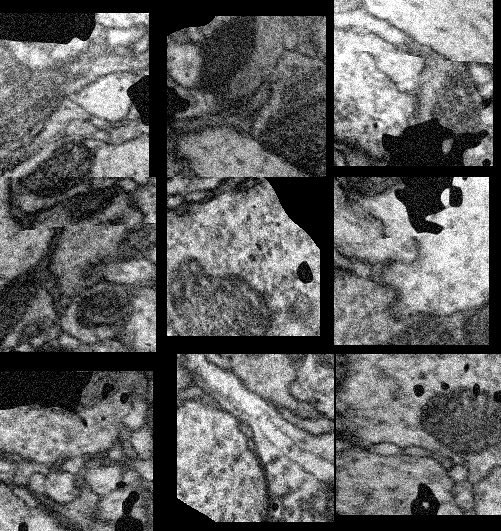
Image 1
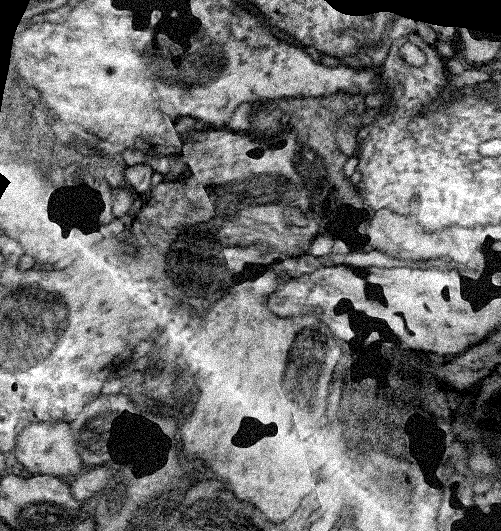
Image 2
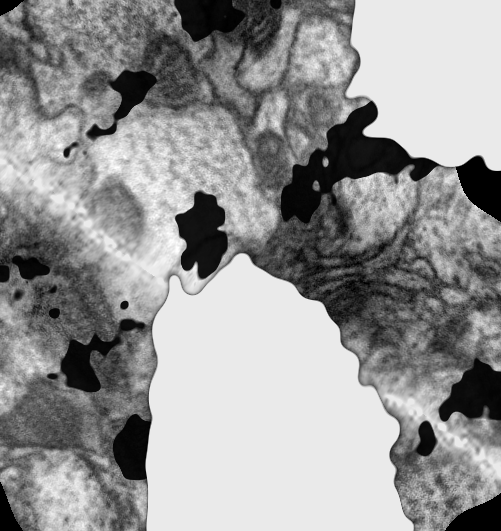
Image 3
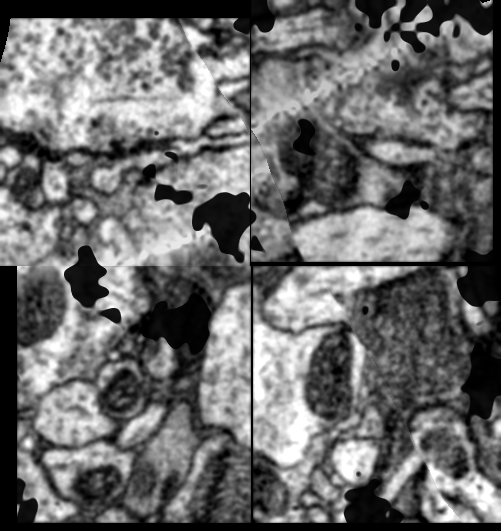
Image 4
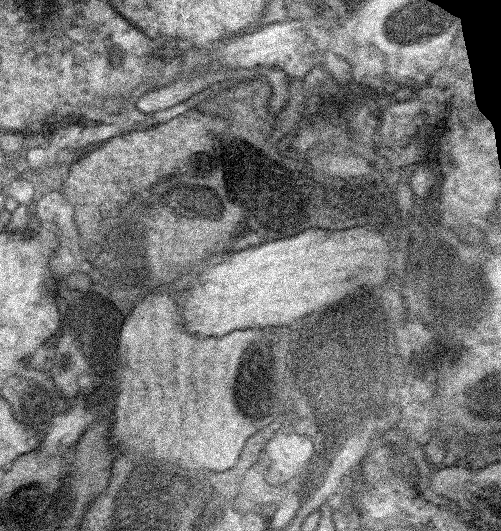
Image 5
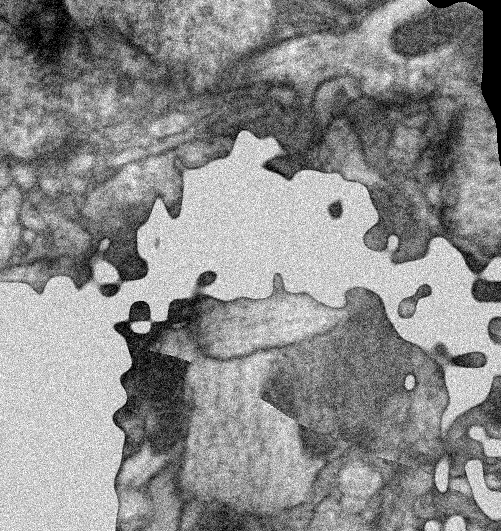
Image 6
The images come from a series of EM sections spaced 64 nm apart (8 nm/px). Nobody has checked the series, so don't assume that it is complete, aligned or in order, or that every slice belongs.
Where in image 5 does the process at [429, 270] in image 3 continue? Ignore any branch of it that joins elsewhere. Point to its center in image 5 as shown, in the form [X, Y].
[21, 190]

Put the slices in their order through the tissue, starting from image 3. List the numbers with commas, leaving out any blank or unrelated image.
3, 6, 5, 4, 1, 2

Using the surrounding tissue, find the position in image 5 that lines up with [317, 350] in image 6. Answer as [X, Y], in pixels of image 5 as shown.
[294, 333]

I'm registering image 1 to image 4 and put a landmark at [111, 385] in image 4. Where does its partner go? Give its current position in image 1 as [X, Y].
[100, 327]

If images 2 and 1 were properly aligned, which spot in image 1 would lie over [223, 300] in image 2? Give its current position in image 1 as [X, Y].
[430, 313]

